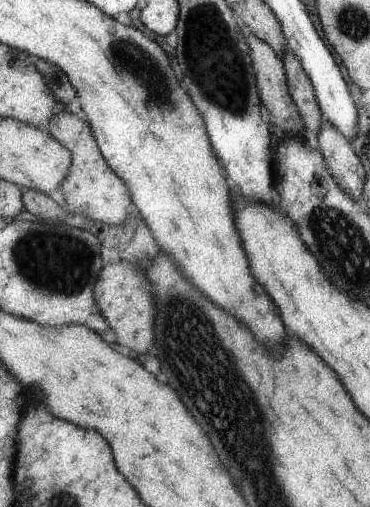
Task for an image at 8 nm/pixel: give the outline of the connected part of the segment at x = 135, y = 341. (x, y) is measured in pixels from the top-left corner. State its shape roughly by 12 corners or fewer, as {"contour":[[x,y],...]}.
{"contour":[[134,263],[103,266],[93,296],[122,347],[152,349],[155,303]]}

